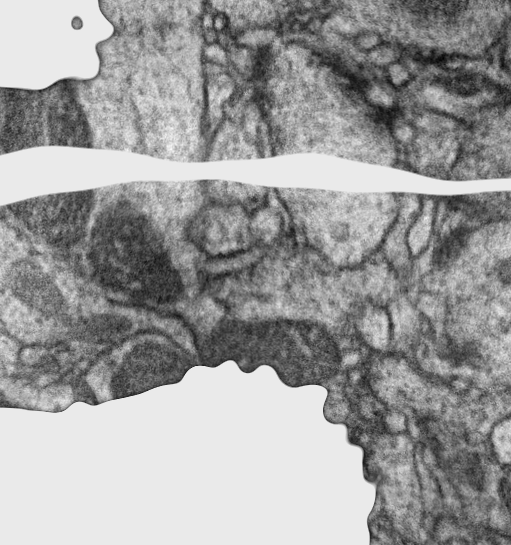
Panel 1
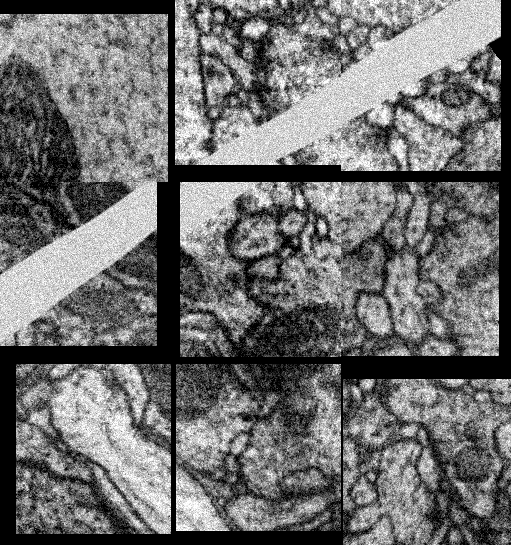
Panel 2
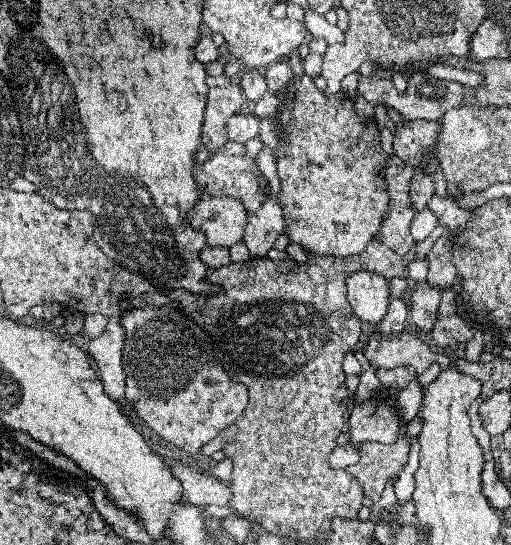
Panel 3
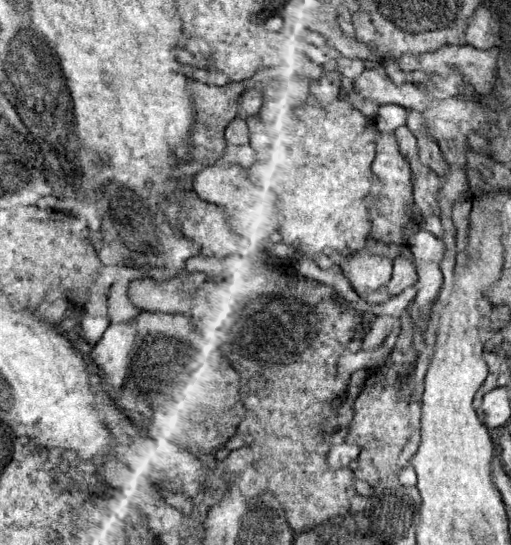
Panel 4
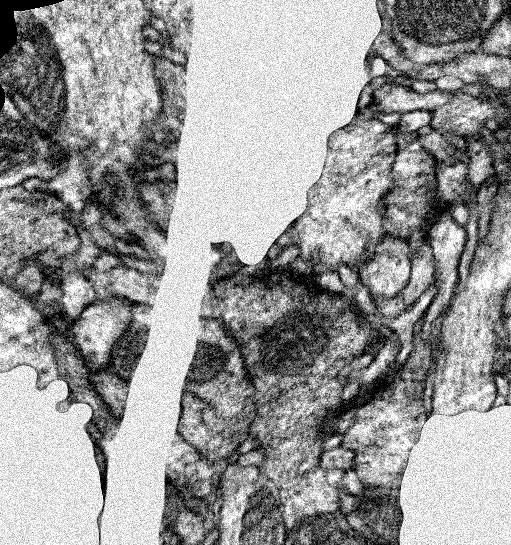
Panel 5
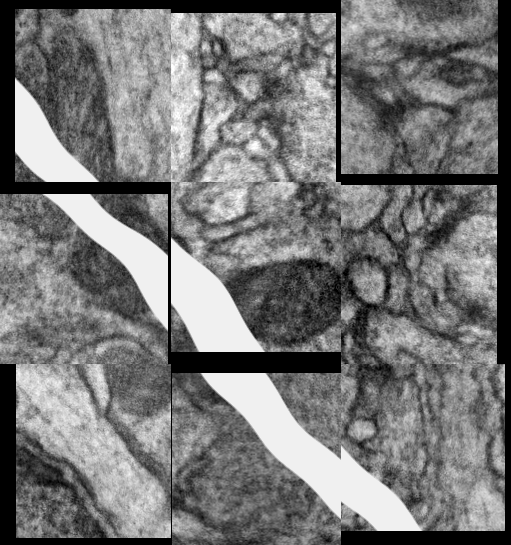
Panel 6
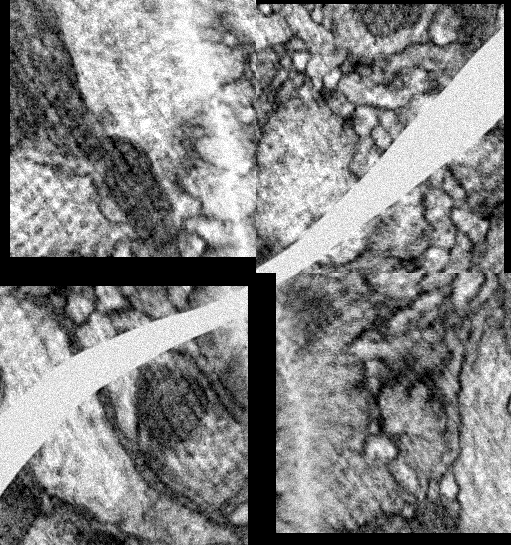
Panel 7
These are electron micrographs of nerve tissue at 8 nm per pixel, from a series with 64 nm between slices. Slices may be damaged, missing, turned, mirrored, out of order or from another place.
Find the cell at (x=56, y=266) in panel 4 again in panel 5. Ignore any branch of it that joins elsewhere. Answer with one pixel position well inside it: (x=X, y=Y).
(x=10, y=226)

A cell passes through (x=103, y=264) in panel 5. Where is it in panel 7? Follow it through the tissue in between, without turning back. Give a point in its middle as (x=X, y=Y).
(x=107, y=293)

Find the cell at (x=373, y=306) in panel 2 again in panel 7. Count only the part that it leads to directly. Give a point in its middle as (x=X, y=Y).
(x=394, y=275)

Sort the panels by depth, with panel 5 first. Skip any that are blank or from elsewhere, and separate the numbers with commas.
5, 4, 7, 3, 6, 1, 2

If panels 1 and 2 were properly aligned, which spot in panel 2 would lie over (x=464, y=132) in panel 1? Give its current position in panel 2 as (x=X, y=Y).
(x=451, y=141)

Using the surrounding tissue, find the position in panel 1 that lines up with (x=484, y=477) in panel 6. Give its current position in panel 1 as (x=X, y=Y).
(x=486, y=536)

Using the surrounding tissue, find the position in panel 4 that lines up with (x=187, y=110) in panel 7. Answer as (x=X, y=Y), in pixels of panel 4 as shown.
(x=180, y=145)

